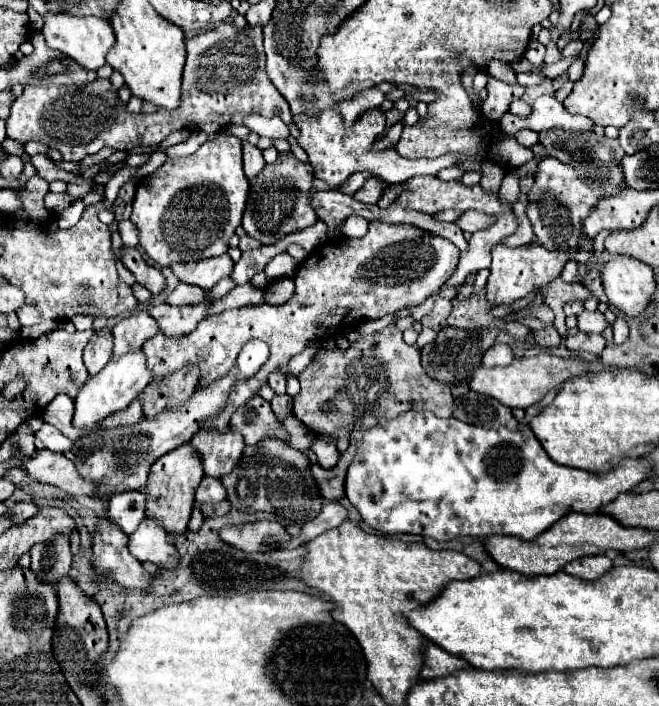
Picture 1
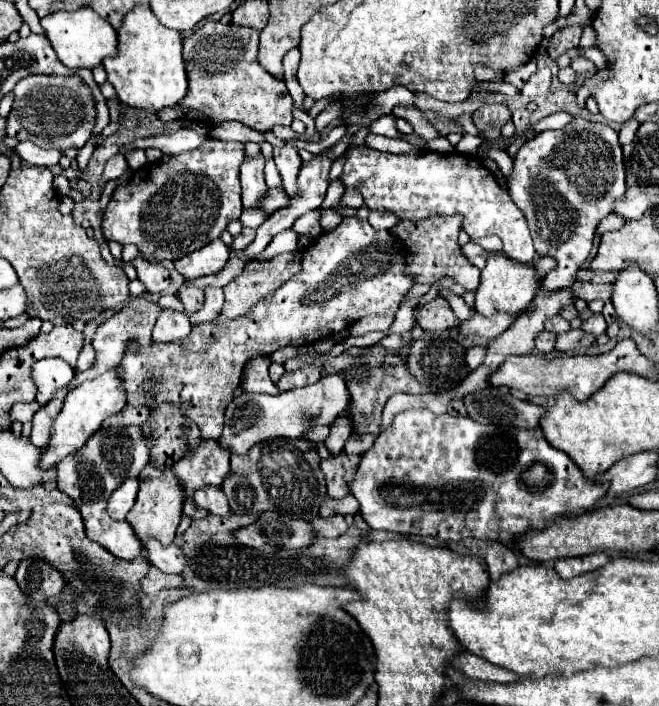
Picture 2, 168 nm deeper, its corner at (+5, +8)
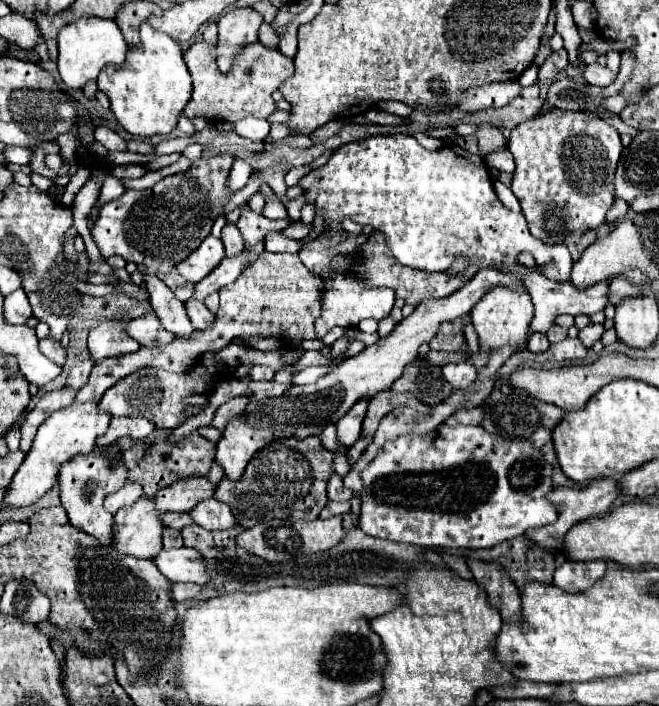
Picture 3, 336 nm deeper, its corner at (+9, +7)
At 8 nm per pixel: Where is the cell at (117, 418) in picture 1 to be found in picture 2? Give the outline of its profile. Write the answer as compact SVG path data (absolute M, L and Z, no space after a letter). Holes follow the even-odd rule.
M126 405L126 407L122 409L122 413L116 413L116 415L108 417L108 419L104 421L104 427L128 427L128 425L142 427L148 417L150 417L150 409L146 409L144 405L140 405L140 407Z

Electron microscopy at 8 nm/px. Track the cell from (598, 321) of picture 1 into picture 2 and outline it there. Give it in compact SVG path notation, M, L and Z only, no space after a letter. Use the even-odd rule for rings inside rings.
M594 315L594 317L590 317L590 319L586 319L582 323L582 329L586 333L592 333L594 337L598 337L598 335L602 335L606 331L606 321L604 321L602 315Z

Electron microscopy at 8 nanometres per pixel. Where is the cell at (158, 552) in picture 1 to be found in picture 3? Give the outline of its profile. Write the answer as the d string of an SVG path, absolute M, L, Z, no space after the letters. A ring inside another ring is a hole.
M182 546L182 548L162 550L154 558L154 562L170 582L194 582L200 586L208 582L204 560L192 548Z

